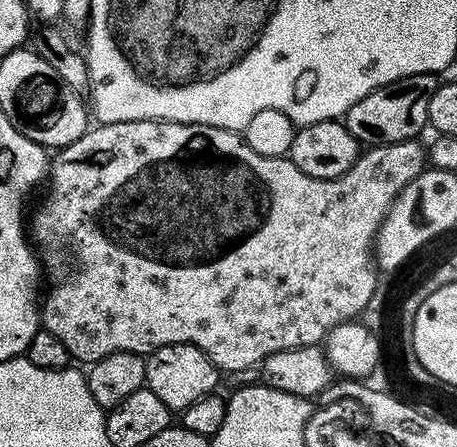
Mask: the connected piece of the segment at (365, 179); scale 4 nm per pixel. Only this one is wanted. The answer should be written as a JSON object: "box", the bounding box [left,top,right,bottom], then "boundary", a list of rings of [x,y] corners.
{"box":[29,119,429,372],"boundary":[[[146,119],[145,121],[125,121],[124,123],[99,123],[92,126],[85,134],[77,141],[73,141],[73,145],[62,148],[58,152],[59,155],[50,160],[49,163],[49,184],[51,188],[47,191],[47,196],[39,203],[39,208],[35,211],[35,216],[30,216],[29,219],[29,235],[32,240],[40,248],[44,247],[47,251],[72,251],[75,254],[75,271],[59,271],[55,275],[55,279],[59,284],[52,289],[51,292],[44,294],[41,299],[41,327],[42,330],[53,333],[53,337],[57,337],[57,341],[61,341],[65,345],[65,349],[69,349],[72,360],[79,365],[90,365],[101,361],[101,357],[109,357],[109,353],[137,353],[141,356],[148,356],[161,349],[165,345],[173,345],[174,343],[188,343],[197,349],[201,349],[201,353],[205,353],[205,357],[209,357],[209,361],[213,361],[213,365],[218,367],[220,372],[227,371],[247,371],[250,367],[258,368],[262,363],[269,358],[273,353],[281,353],[285,349],[297,349],[298,347],[314,347],[322,344],[326,340],[328,333],[337,325],[354,320],[356,317],[362,316],[365,305],[369,305],[369,301],[377,294],[375,287],[375,275],[377,276],[377,264],[373,258],[373,248],[375,245],[375,235],[379,231],[379,226],[383,224],[383,219],[387,215],[387,210],[393,205],[393,201],[401,193],[401,189],[405,189],[405,185],[410,179],[415,179],[428,166],[429,160],[427,153],[419,139],[406,139],[405,141],[397,141],[396,143],[380,143],[371,145],[360,154],[359,160],[352,165],[345,173],[341,173],[341,177],[333,177],[332,179],[318,179],[317,177],[309,177],[309,173],[301,173],[301,169],[297,169],[297,165],[293,165],[293,161],[289,157],[278,159],[277,157],[261,157],[261,153],[253,153],[253,149],[249,149],[249,145],[244,141],[242,134],[230,131],[229,129],[221,129],[213,125],[205,125],[204,123],[170,123],[164,119]]]}

